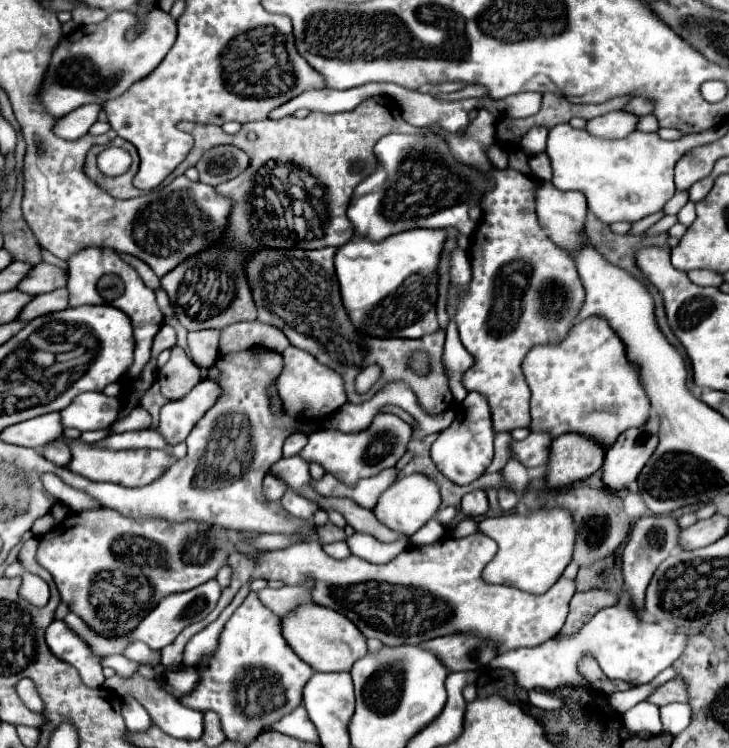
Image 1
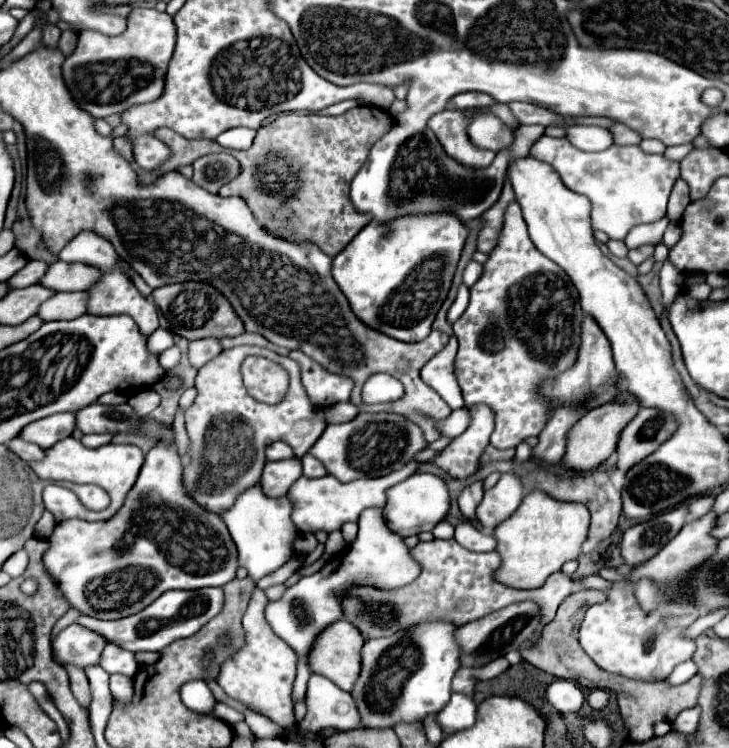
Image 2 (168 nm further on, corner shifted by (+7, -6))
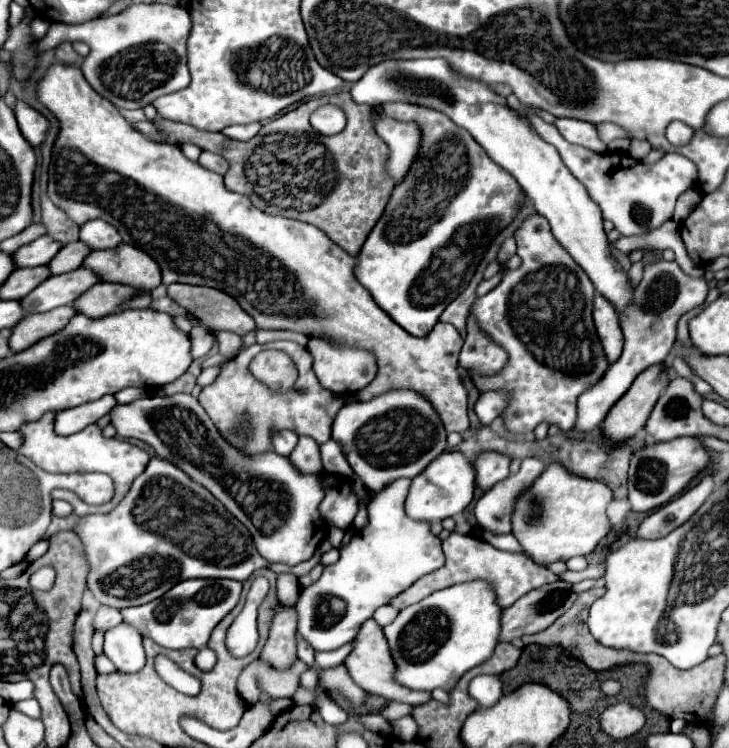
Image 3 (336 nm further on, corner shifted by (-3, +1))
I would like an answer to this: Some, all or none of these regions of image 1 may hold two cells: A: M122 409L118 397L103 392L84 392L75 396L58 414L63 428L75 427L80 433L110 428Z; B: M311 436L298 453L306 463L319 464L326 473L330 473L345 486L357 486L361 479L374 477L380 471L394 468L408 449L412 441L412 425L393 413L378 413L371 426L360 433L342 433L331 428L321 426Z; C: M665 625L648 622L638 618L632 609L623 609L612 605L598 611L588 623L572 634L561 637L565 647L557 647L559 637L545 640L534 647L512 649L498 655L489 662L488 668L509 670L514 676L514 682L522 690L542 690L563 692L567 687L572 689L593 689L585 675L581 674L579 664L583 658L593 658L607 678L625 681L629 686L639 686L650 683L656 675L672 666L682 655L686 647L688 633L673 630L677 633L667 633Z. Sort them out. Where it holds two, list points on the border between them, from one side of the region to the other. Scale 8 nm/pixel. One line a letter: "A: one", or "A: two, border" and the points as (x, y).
A: one
B: one
C: one

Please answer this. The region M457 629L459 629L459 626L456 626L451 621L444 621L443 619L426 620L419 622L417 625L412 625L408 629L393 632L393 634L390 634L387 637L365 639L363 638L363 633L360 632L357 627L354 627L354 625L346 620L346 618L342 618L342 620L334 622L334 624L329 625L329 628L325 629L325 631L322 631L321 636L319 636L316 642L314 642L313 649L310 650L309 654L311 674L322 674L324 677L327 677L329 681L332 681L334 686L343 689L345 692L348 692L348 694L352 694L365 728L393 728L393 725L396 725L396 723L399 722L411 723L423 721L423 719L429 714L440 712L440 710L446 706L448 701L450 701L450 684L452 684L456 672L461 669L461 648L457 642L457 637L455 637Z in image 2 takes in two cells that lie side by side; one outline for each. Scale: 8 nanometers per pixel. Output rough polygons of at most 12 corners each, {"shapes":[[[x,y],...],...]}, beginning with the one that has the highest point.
{"shapes":[[[346,618],[322,631],[309,654],[351,694],[362,669],[363,633]],[[451,621],[367,638],[351,692],[365,728],[423,721],[451,698]]]}

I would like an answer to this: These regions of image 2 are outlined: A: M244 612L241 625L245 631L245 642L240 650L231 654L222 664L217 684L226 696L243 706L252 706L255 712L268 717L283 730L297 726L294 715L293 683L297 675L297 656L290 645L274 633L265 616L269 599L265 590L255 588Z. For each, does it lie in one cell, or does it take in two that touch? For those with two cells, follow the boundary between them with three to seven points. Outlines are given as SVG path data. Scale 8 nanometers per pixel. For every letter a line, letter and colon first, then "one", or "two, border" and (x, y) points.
A: one

